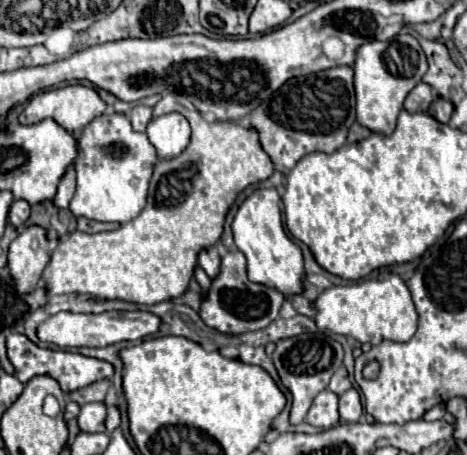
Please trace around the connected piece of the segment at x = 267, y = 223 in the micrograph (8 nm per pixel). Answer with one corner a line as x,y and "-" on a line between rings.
274,188
256,190
248,196
242,206
238,208
234,222
232,222
234,242
238,250
248,260
248,278
256,284
274,288
282,292
286,298
302,294
304,286
304,256
300,246
296,246
282,226
282,210
280,210
280,196

